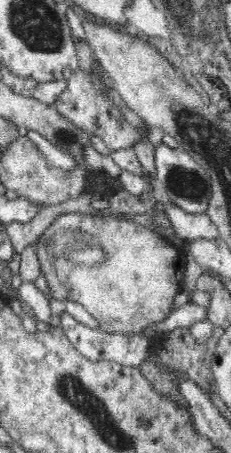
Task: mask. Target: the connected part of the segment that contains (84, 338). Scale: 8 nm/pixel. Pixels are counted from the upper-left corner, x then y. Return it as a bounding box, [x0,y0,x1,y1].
[60,311,151,369]

